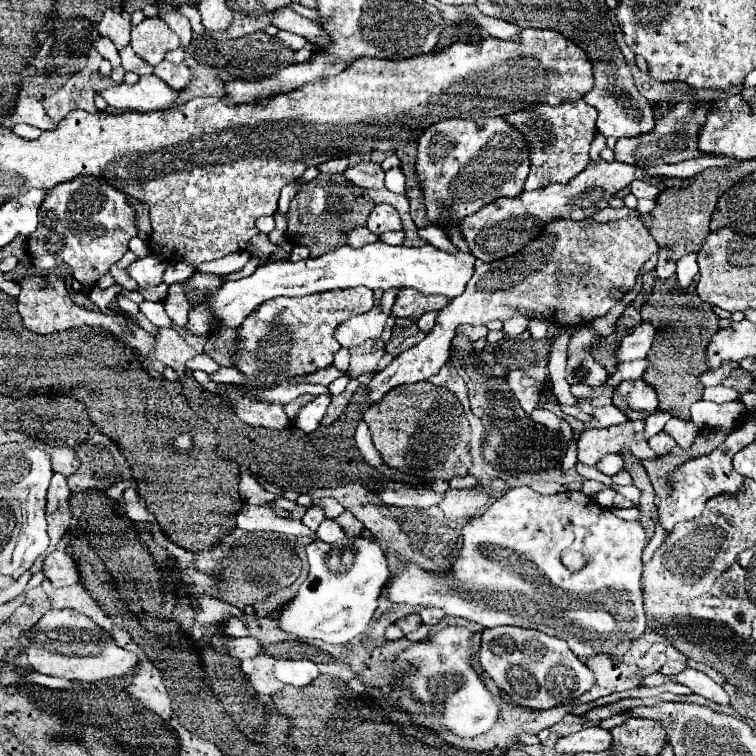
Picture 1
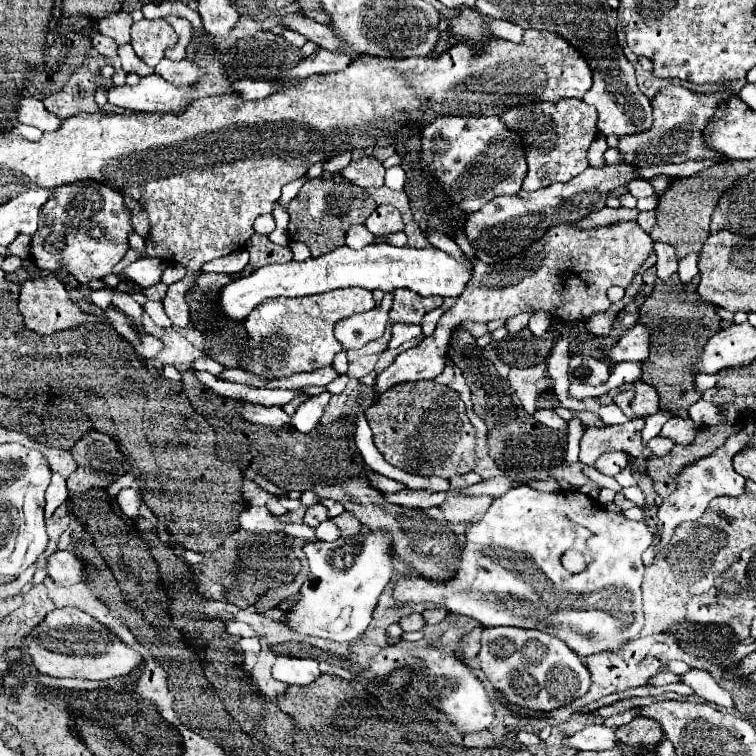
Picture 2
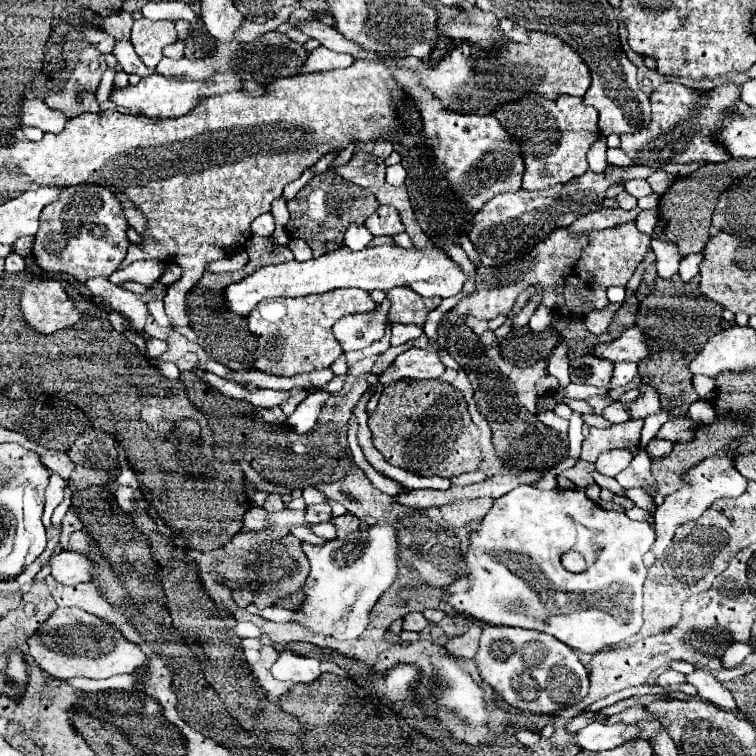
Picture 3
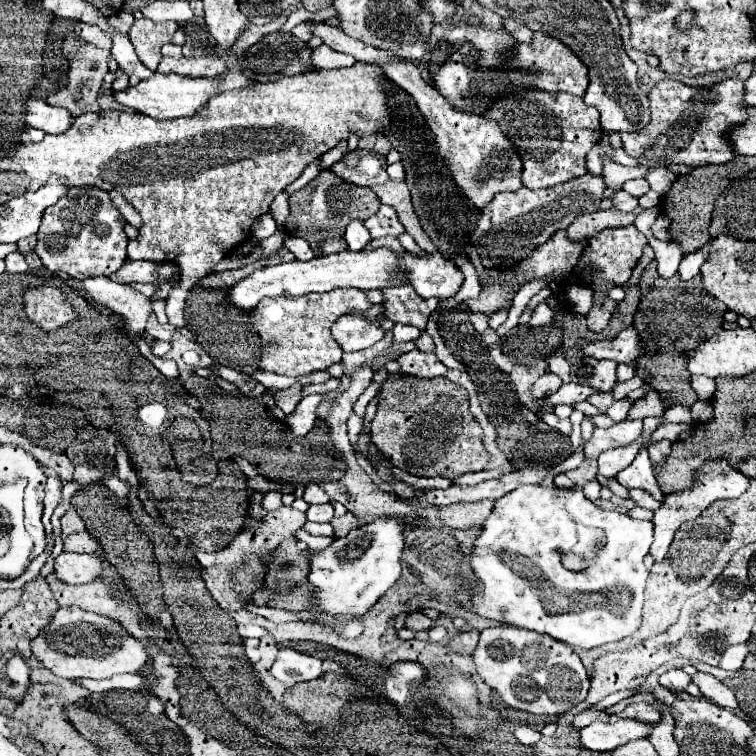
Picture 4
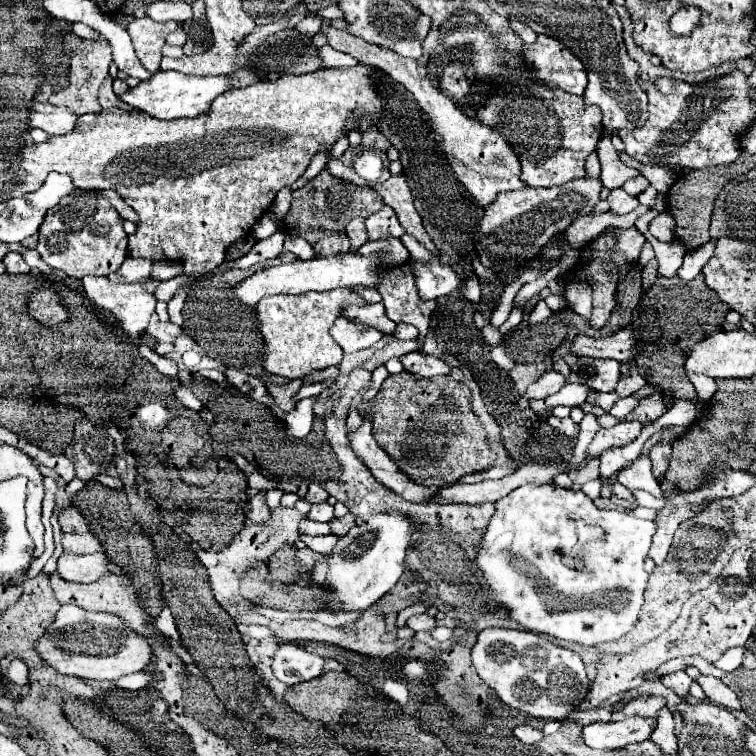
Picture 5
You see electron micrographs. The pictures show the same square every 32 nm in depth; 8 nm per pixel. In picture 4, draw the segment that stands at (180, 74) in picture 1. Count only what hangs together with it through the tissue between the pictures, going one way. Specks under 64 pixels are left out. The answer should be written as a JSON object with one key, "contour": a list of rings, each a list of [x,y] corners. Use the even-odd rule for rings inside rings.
{"contour":[[[216,52],[210,56],[200,56],[200,58],[162,58],[158,72],[176,72],[182,76],[194,76],[194,78],[206,78],[206,76],[220,76],[228,70],[226,58],[218,56]]]}

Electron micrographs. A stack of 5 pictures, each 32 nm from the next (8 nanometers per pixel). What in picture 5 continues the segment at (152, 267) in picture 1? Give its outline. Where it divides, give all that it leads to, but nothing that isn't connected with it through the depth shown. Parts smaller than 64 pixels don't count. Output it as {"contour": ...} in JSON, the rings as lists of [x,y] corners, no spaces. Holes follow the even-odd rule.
{"contour":[[[128,256],[124,260],[124,264],[112,272],[108,276],[110,282],[136,282],[136,280],[144,280],[150,276],[150,268],[152,268],[152,262],[150,260],[144,260],[144,258],[132,258]]]}

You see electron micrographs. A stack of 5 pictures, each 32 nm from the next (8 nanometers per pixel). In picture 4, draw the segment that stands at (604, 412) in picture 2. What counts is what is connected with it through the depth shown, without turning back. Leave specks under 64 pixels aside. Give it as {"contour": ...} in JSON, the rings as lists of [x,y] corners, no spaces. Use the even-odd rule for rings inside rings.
{"contour":[[[622,398],[622,400],[616,400],[610,408],[608,408],[608,416],[614,420],[614,422],[622,422],[622,420],[626,420],[626,416],[628,416],[628,410],[632,408],[632,404],[634,404],[634,400],[630,400],[630,398]]]}

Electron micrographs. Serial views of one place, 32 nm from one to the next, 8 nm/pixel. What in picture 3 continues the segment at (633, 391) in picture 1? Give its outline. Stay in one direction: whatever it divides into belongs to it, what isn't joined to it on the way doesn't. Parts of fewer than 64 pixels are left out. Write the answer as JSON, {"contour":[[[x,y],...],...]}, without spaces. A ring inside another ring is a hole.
{"contour":[[[642,384],[640,396],[630,404],[630,418],[646,418],[646,416],[658,414],[660,410],[662,410],[662,406],[660,406],[658,392],[652,386]]]}

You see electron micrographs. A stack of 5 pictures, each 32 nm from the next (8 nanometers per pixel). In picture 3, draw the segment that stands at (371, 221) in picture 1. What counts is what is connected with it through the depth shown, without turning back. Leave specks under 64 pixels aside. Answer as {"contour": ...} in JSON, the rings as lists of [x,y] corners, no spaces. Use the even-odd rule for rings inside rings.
{"contour":[[[380,206],[366,222],[364,226],[370,230],[372,236],[396,236],[404,232],[404,226],[400,222],[398,210],[394,206]]]}

